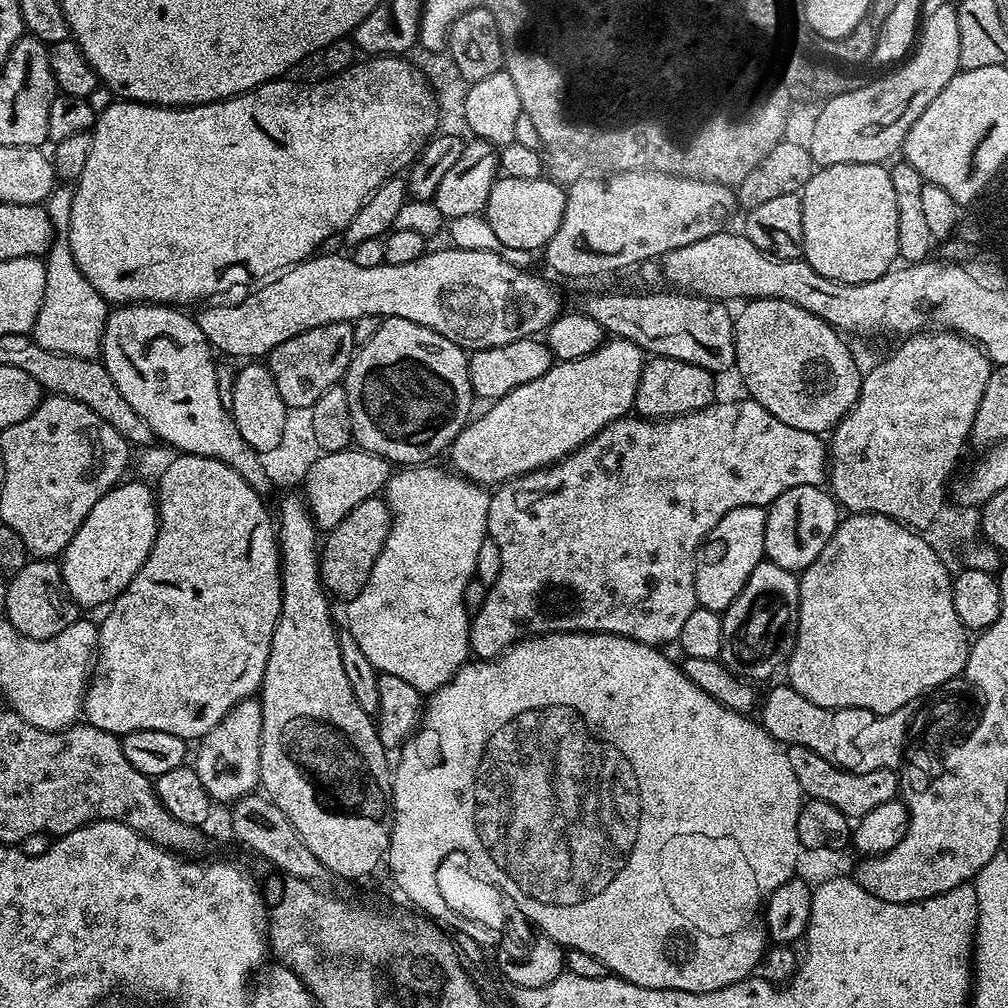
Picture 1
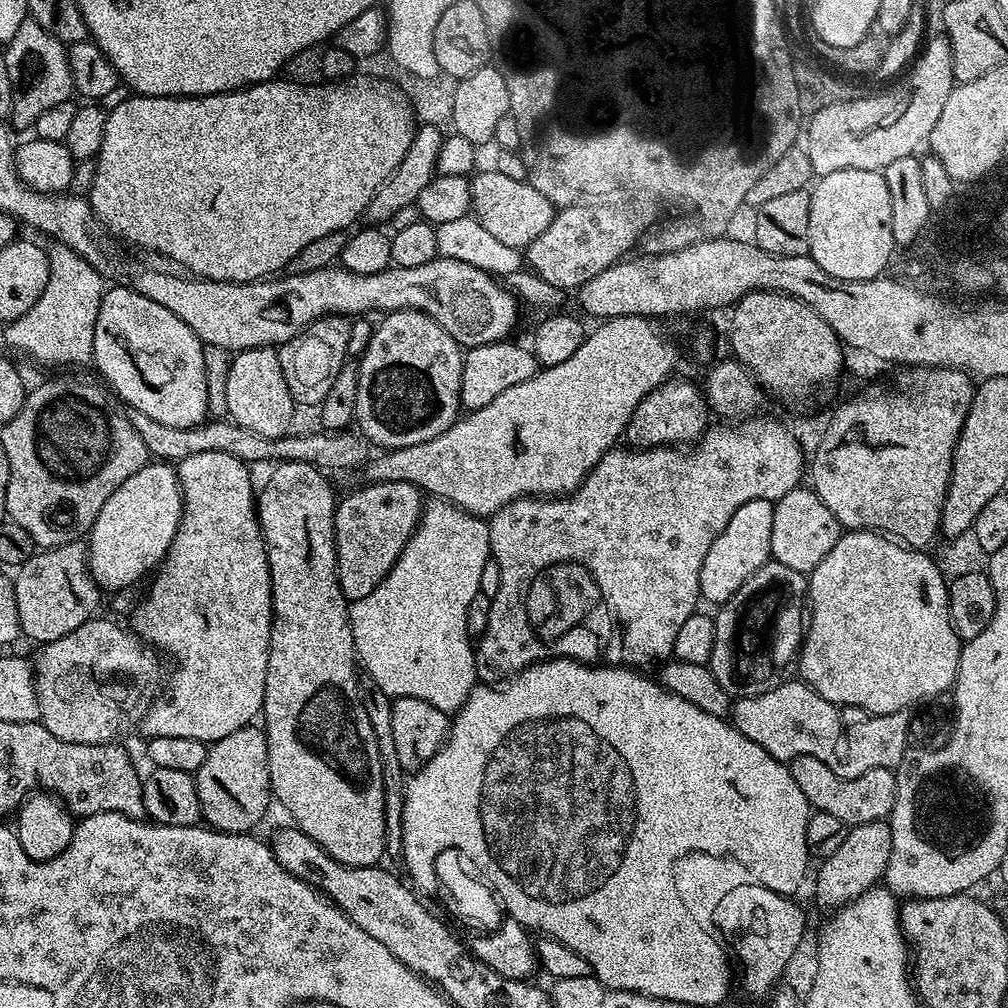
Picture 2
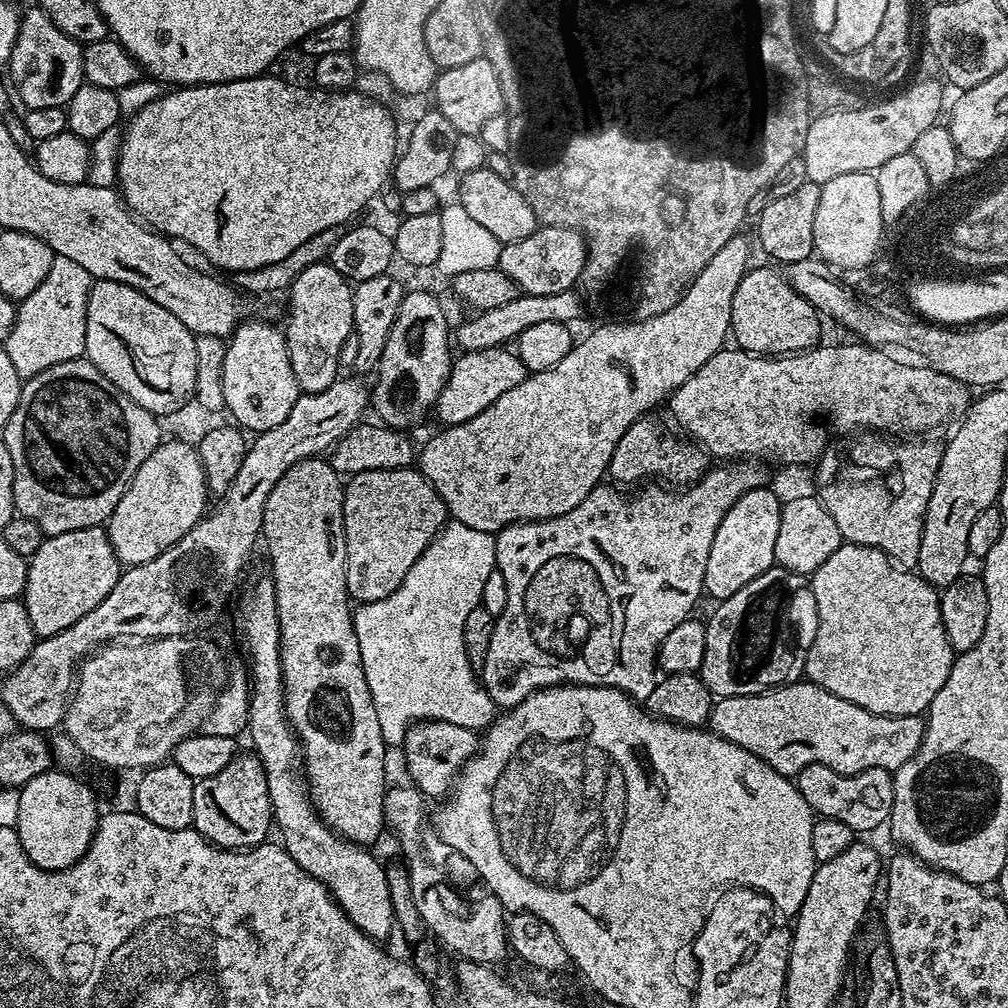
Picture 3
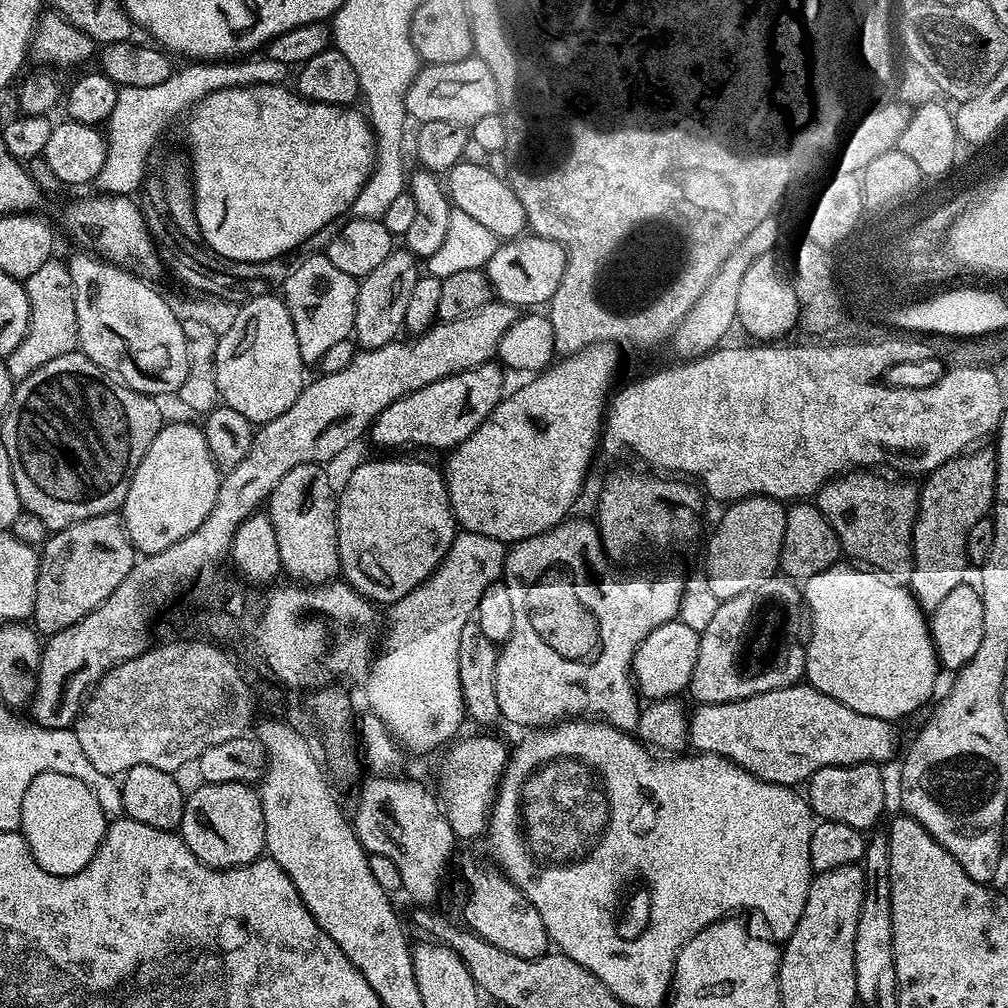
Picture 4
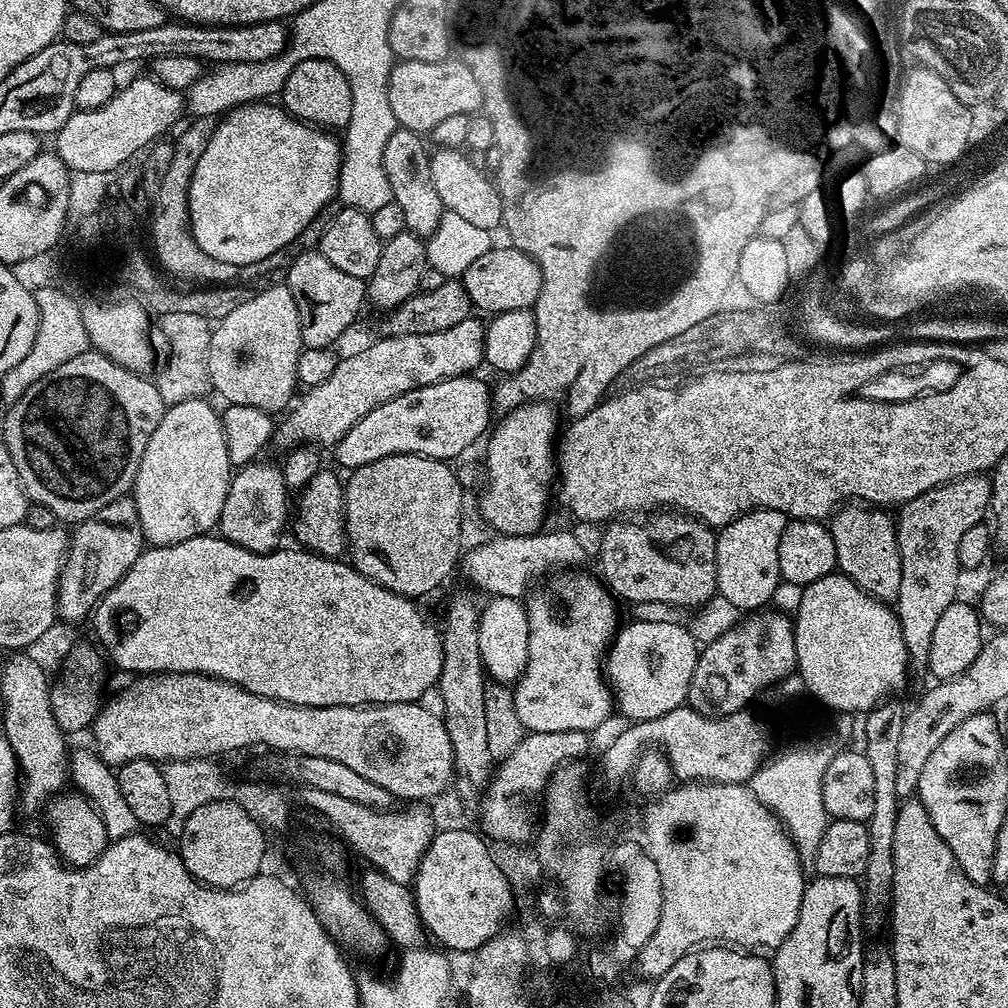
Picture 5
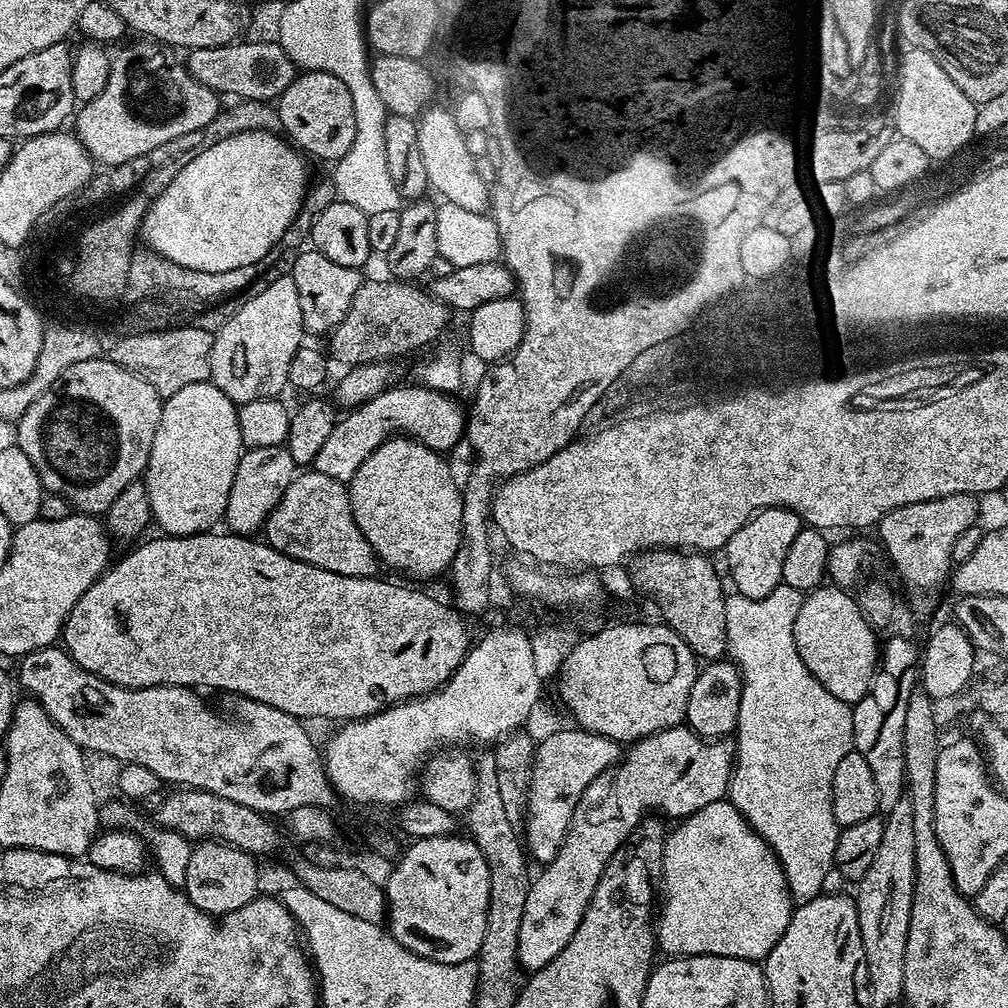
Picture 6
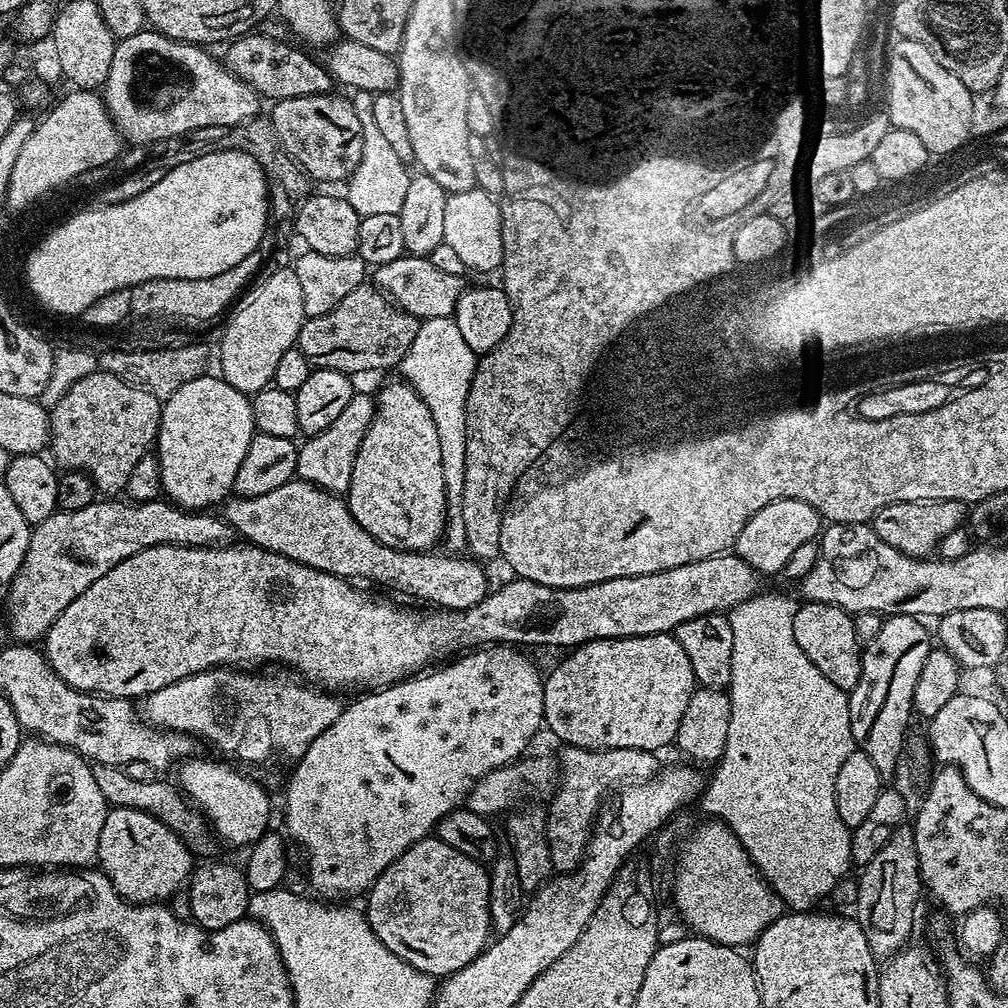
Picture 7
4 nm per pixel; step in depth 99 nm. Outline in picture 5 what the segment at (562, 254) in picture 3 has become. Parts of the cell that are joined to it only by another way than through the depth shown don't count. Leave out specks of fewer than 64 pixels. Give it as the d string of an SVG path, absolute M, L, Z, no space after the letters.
M492 246L482 257L471 262L462 275L466 294L470 294L473 309L487 314L532 308L542 290L542 270L519 248Z

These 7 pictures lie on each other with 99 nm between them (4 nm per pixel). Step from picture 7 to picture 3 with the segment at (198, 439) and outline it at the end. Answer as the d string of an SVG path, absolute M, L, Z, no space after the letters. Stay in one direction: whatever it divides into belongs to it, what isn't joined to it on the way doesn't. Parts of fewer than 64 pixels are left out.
M165 439L138 466L128 489L122 494L112 517L106 522L106 531L114 554L121 565L145 564L150 558L158 558L162 550L174 546L205 515L204 503L210 499L204 481L204 467L199 451L182 439Z

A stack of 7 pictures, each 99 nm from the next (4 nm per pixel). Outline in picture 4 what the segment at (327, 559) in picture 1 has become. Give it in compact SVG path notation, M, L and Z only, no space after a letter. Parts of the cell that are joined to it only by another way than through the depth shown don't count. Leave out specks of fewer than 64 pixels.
M368 460L348 476L336 501L336 537L343 579L377 606L390 606L414 590L444 561L458 531L439 467L420 460Z

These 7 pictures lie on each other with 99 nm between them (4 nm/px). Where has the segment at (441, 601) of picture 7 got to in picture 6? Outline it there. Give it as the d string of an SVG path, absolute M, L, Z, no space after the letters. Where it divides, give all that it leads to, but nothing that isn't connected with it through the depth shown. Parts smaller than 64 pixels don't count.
M313 468L297 473L294 482L286 488L281 502L278 502L278 506L271 511L270 518L267 519L264 527L265 534L265 541L272 548L286 553L288 557L294 557L295 560L318 566L319 569L331 573L344 574L346 577L372 577L380 570L376 552L366 541L365 535L354 520L347 485Z

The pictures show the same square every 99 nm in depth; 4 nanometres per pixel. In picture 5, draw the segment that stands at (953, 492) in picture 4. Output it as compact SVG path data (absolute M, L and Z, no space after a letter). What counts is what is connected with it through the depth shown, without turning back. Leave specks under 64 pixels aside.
M987 475L963 476L946 482L918 498L906 501L895 517L896 537L902 558L902 586L894 611L900 621L900 636L908 650L908 663L913 673L928 672L930 638L938 617L958 599L962 569L959 546L966 530L978 526L992 507L992 481Z

